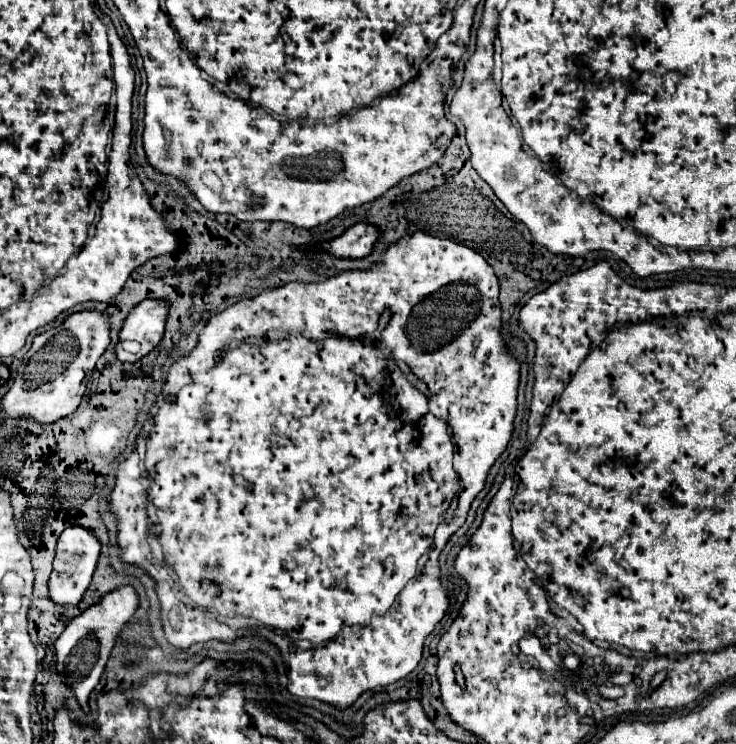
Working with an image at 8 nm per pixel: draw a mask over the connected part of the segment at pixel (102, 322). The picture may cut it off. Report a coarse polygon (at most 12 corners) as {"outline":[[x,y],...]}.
{"outline":[[72,313],[38,333],[2,399],[12,419],[74,413],[110,319]]}

